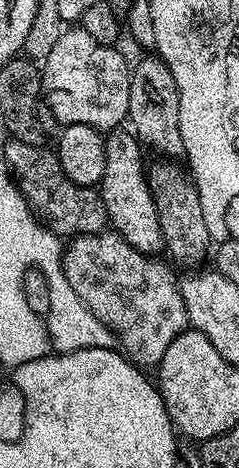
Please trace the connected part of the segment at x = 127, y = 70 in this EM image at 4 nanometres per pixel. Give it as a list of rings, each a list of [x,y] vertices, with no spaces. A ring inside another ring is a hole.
[[[82,26],[64,30],[41,67],[45,107],[52,111],[60,125],[80,123],[110,133],[128,118],[132,68],[119,49],[102,43]]]

